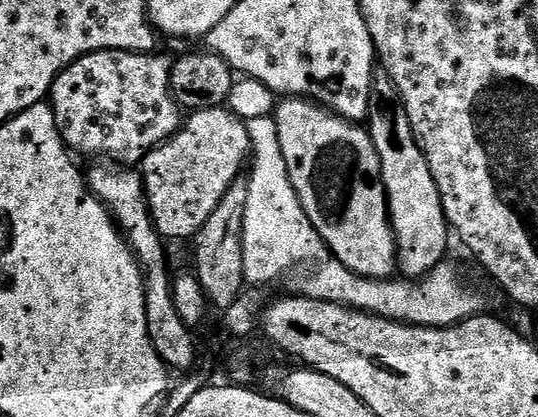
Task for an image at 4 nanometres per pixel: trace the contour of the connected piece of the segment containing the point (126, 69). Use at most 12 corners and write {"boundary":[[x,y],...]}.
{"boundary":[[89,53],[49,106],[76,156],[139,165],[179,130],[172,60]]}

